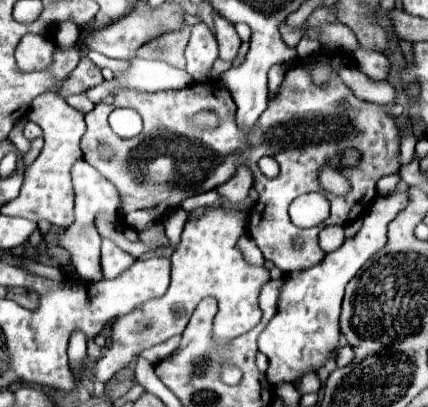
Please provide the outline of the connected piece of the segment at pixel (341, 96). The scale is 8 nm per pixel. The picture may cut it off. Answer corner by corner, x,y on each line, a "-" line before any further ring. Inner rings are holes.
321,52
315,56
315,60
303,60
299,66
291,68
285,74
277,98
269,102
265,114
261,114
257,120
255,132
249,136
243,136
237,130
235,104
229,90
217,80
213,80
213,84
193,82
181,90
163,90
153,94
121,90
115,92
113,104
95,104
95,108
85,114
87,130
81,138
81,150
85,162
89,162
117,188
121,198
119,216
125,226
137,232
147,230
149,224
177,210
185,198
217,188
233,176
241,162
247,162
253,170
253,186
259,194
256,207
249,214
248,232
263,252
265,260
273,262
285,274
317,266
325,258
325,252
317,244
319,232
325,226
345,226
357,220
373,202
377,180
385,174
397,172
399,128
387,114
385,106
357,100
339,78
333,76
325,86
315,86
305,72
311,62
325,62
339,68
347,64
347,58
341,54
-
119,106
129,106
141,114
143,132
135,138
121,138
111,130
107,116
-
201,110
217,114
219,126
213,130
193,126
193,116
-
101,146
109,148
111,158
101,156
-
347,148
357,148
361,152
361,164
357,168
341,168
343,176
351,184
351,190
345,196
335,196
321,188
319,172
327,164
339,166
339,158
-
263,156
271,156
279,162
281,172
277,178
269,180
261,174
257,162
-
307,192
321,192
331,202
331,216
321,224
321,228
303,230
289,220
289,204
-
295,236
303,240
301,250
291,246

